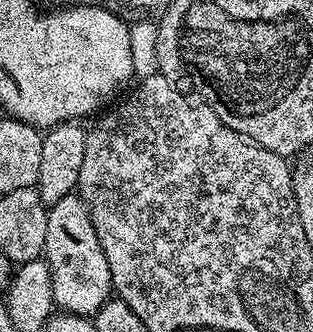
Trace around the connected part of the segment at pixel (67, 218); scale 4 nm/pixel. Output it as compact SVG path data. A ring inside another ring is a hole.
M67 195L49 207L43 258L51 273L54 304L70 315L96 316L97 311L111 297L113 278L80 195Z

